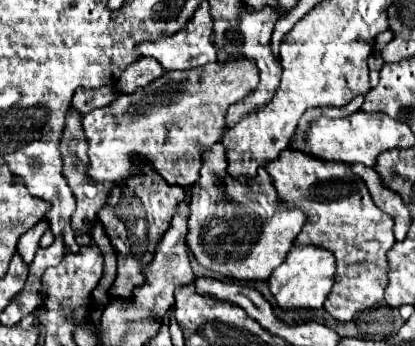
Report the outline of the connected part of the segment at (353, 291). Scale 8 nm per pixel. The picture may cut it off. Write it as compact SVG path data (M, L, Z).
M288 148L276 160L268 162L266 170L278 192L278 200L288 208L300 208L306 216L306 224L294 244L328 248L336 258L334 286L324 300L326 312L338 322L352 322L360 312L380 304L388 286L386 252L394 244L392 220L372 204L360 176L348 164L324 164L322 160L300 156L300 152L288 152Z

